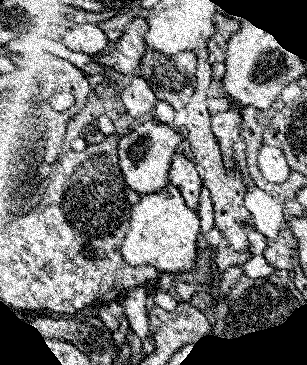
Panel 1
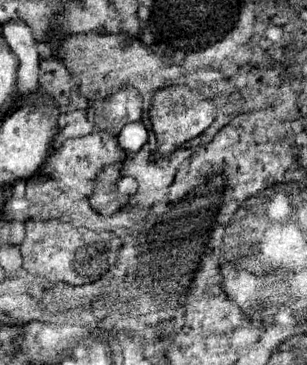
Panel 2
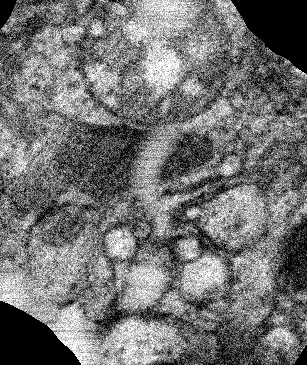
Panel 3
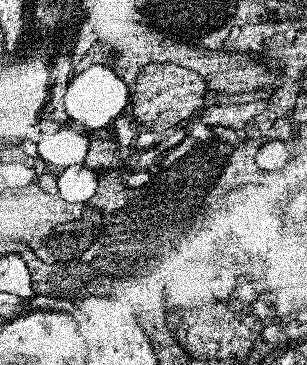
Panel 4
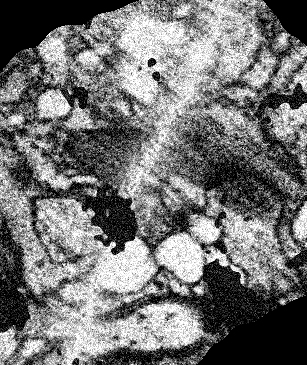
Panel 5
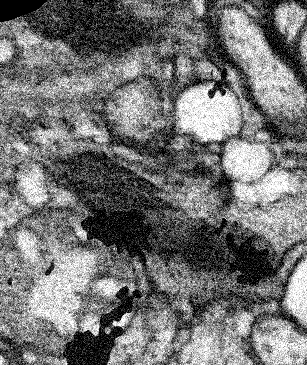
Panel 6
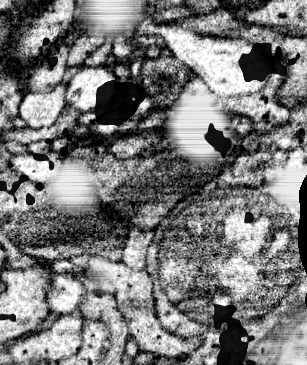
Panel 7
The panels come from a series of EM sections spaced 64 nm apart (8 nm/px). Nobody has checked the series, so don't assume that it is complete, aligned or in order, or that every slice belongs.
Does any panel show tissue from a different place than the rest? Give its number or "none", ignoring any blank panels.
1

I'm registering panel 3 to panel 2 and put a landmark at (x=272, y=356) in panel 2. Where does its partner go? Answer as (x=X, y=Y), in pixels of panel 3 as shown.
(x=57, y=24)

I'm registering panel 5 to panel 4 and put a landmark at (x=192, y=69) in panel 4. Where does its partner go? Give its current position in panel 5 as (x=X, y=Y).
(x=37, y=222)

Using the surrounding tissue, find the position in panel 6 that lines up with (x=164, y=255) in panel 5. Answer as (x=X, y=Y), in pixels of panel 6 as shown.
(x=233, y=149)

